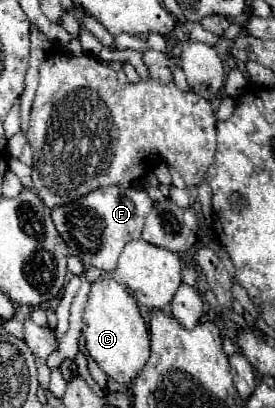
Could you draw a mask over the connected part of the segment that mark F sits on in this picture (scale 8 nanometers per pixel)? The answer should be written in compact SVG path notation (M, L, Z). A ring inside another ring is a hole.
M111 185L111 187L99 187L77 201L51 209L51 217L53 217L55 229L67 243L71 255L79 257L85 265L91 265L103 271L113 271L117 267L117 259L123 247L129 241L135 241L141 237L141 229L143 229L145 217L151 211L151 205L153 201L145 191L139 191L135 187Z

